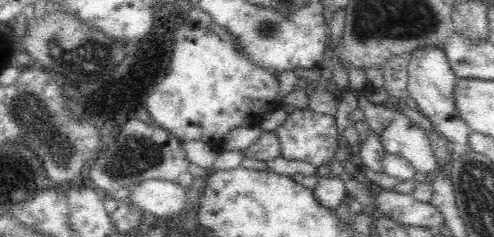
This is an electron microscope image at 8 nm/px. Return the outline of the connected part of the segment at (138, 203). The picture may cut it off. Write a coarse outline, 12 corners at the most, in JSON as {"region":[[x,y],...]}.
{"region":[[134,182],[127,201],[159,221],[187,208],[186,188]]}

